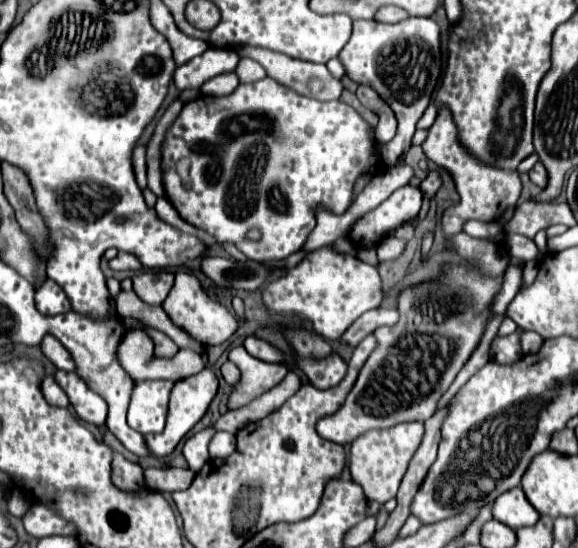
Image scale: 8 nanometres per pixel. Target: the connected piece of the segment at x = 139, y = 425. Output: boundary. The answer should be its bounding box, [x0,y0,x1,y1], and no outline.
[128,380,174,434]

